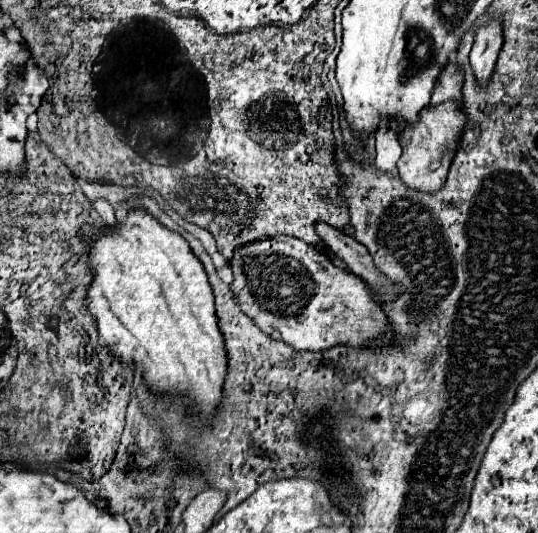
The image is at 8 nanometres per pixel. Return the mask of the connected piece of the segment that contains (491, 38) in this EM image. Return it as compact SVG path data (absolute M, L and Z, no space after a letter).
M490 21L482 25L476 33L474 47L470 51L470 65L474 71L474 79L478 87L486 87L492 79L494 65L498 59L498 53L502 49L502 29L498 21Z

